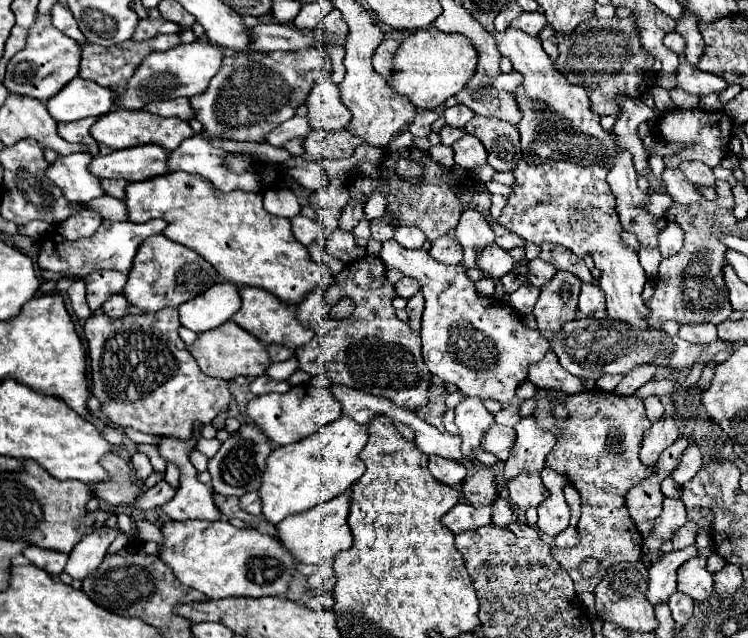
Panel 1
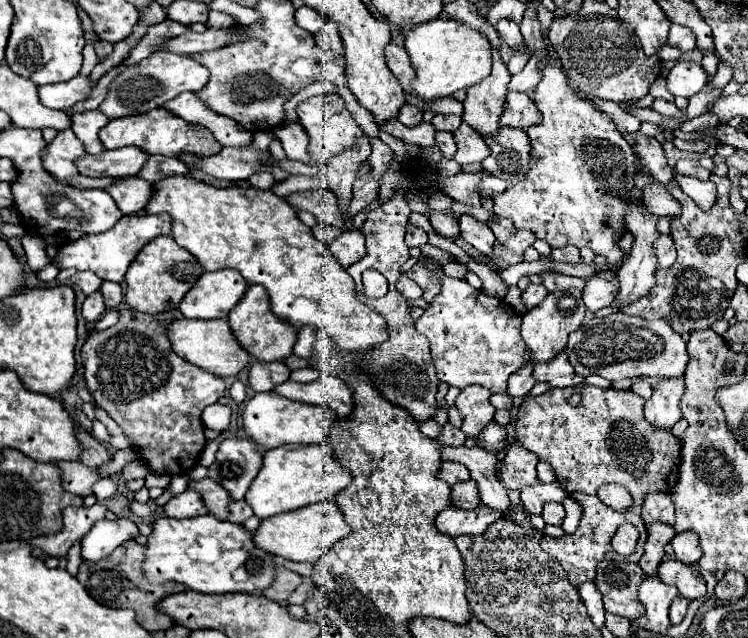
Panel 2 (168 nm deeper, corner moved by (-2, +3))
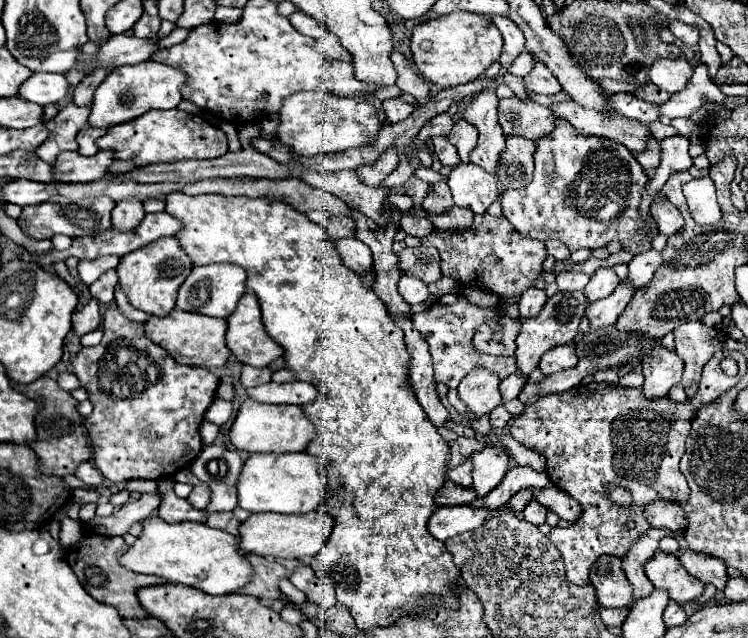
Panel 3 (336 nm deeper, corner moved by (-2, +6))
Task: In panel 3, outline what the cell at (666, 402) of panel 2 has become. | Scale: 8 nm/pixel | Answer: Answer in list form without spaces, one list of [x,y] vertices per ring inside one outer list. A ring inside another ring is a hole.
[[[656,342],[656,354],[652,354],[652,358],[644,358],[642,370],[646,378],[642,390],[646,398],[658,400],[658,398],[666,398],[672,386],[680,384],[684,362],[674,350],[666,350],[660,342]]]

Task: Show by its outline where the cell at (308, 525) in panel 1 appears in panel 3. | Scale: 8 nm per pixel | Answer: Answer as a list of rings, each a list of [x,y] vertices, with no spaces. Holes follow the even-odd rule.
[[[262,512],[252,514],[240,526],[240,550],[246,554],[258,556],[272,556],[272,558],[298,558],[310,560],[320,552],[324,542],[328,540],[334,528],[334,518],[322,512],[308,512],[308,514],[274,514]]]

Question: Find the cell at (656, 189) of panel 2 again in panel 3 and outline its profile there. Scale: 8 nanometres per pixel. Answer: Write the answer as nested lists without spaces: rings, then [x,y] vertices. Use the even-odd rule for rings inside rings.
[[[664,200],[664,202],[652,202],[650,212],[652,212],[652,218],[658,224],[658,230],[662,234],[666,234],[666,236],[676,234],[684,226],[684,218],[682,218],[680,210],[676,206],[672,206],[668,200]]]

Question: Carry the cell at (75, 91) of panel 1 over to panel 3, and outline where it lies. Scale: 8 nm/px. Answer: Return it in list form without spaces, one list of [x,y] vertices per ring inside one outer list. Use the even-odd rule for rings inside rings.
[[[32,74],[20,88],[20,98],[38,106],[58,104],[66,98],[70,82],[62,74]]]

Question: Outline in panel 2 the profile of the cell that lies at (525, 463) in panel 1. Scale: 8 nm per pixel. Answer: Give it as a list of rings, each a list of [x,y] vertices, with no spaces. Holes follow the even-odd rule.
[[[514,441],[500,463],[500,479],[506,489],[520,491],[522,485],[538,485],[540,481],[536,475],[536,463],[538,457]]]

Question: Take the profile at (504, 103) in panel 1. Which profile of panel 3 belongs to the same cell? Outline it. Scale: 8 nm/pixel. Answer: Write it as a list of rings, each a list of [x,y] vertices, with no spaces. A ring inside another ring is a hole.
[[[506,98],[500,102],[500,126],[504,134],[520,134],[530,140],[554,130],[554,114],[536,102],[524,102],[520,98]]]

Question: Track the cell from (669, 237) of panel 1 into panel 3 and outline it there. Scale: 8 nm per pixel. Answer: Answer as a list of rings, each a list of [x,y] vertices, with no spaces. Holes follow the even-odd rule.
[[[650,248],[648,252],[636,254],[630,264],[628,264],[628,278],[632,278],[632,282],[636,282],[636,288],[648,284],[654,276],[654,272],[660,268],[662,264],[662,252]]]

